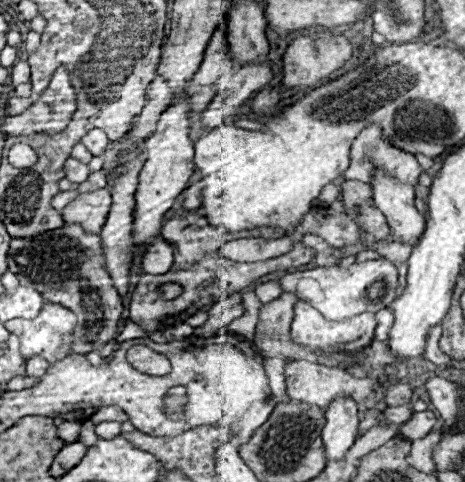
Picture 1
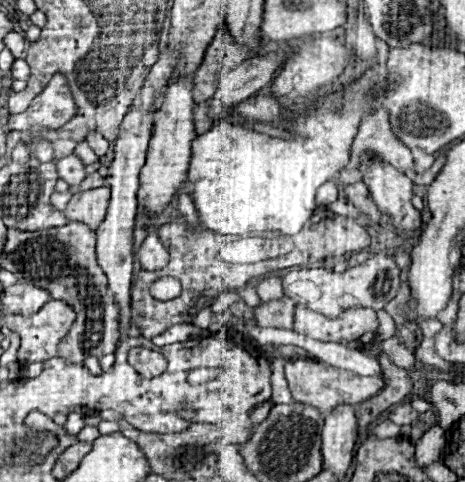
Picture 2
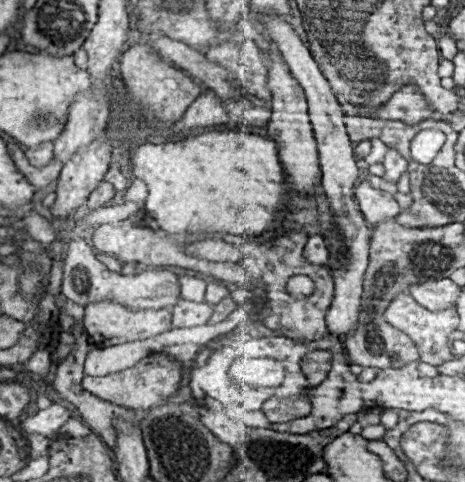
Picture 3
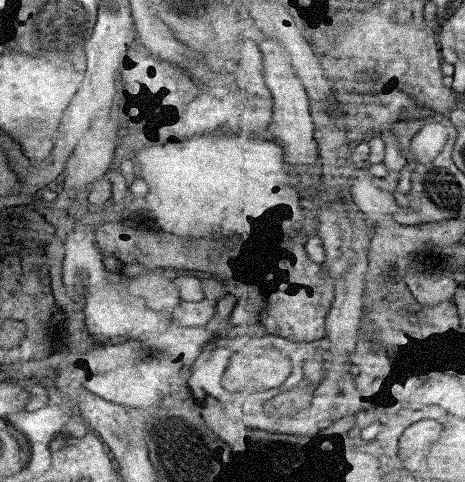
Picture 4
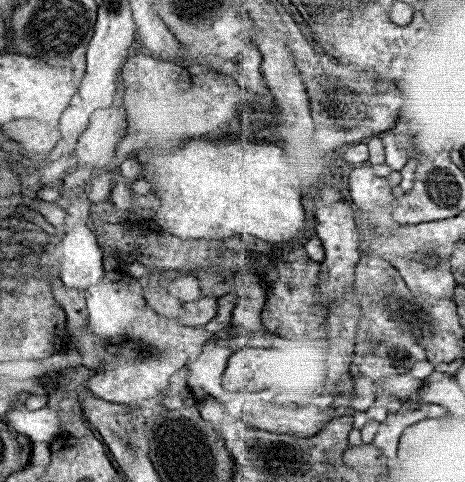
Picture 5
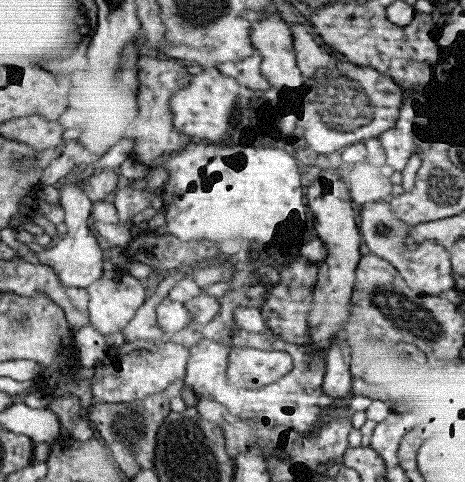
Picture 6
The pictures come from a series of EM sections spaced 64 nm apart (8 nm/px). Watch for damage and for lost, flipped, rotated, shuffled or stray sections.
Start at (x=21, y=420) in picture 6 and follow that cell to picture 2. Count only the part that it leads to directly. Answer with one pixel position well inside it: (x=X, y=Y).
(x=404, y=415)

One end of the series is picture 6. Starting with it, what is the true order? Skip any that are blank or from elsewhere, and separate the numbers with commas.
6, 5, 4, 3, 2, 1

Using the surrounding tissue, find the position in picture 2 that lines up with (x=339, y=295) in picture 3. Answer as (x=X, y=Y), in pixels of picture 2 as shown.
(x=125, y=295)

